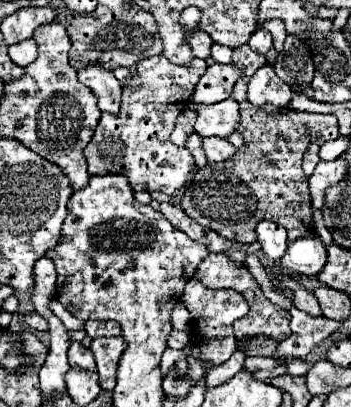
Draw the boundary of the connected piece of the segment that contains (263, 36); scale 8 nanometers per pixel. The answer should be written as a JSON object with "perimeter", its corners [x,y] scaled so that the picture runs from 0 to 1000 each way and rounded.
{"perimeter":[[[738,66],[721,86],[715,86],[715,96],[709,96],[709,115],[726,125],[726,130],[761,130],[766,120],[772,120],[772,81],[761,76],[761,71],[749,71],[749,66]]]}

